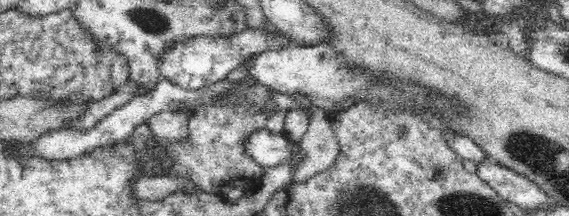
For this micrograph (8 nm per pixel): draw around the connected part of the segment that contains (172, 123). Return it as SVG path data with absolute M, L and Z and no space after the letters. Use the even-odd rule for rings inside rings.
M192 110L162 111L153 114L148 120L148 126L159 144L168 142L180 142L188 140L188 120L192 116Z

